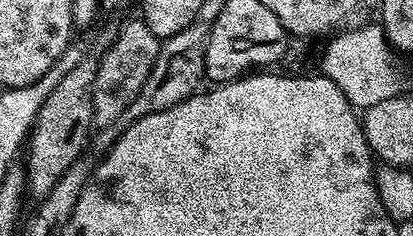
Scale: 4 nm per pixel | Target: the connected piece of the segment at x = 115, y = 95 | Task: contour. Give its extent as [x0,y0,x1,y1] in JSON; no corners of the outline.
[94,18,160,126]

